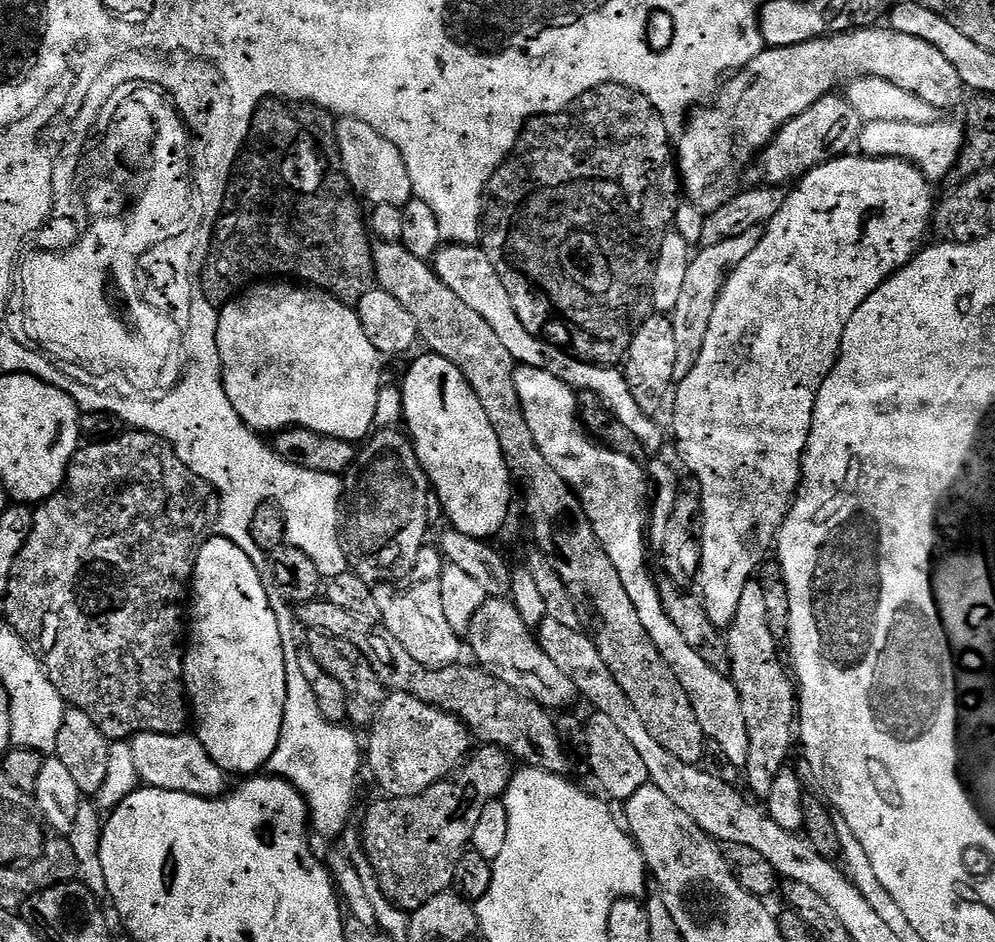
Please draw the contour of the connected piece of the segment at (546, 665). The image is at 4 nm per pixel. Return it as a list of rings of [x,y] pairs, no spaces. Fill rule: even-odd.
[[[490,598],[474,614],[474,622],[470,622],[470,630],[466,644],[472,647],[475,663],[486,669],[494,678],[506,682],[506,686],[514,686],[530,699],[537,700],[549,710],[564,710],[578,693],[574,682],[562,672],[561,667],[542,650],[537,633],[522,622],[522,614],[508,598]]]

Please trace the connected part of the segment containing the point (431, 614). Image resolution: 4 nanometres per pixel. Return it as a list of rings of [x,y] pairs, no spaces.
[[[391,583],[381,584],[375,589],[378,610],[380,611],[380,620],[384,628],[402,642],[402,647],[412,655],[417,662],[422,662],[422,666],[431,668],[445,668],[451,664],[457,663],[461,659],[460,644],[462,648],[461,637],[456,635],[454,630],[450,630],[450,622],[446,622],[446,614],[442,611],[442,594],[435,588],[400,588],[404,586],[393,586]]]

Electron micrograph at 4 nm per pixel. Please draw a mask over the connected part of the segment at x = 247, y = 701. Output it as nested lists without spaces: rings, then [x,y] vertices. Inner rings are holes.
[[[219,534],[213,535],[202,546],[196,559],[196,575],[192,577],[190,592],[194,603],[190,608],[190,635],[184,654],[184,691],[188,693],[194,728],[196,724],[194,735],[223,772],[237,772],[240,778],[248,778],[269,763],[282,734],[287,682],[278,618],[271,609],[267,587],[246,550]]]

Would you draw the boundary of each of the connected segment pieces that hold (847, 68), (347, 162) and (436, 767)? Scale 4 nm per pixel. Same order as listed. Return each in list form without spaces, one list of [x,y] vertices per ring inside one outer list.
[[[890,26],[838,32],[794,46],[765,47],[744,68],[719,85],[711,103],[697,107],[687,117],[674,148],[687,203],[707,214],[730,202],[730,198],[741,191],[740,179],[790,118],[798,118],[798,114],[810,110],[814,102],[833,95],[839,84],[840,87],[847,85],[859,76],[894,82],[894,86],[918,94],[922,102],[930,102],[930,106],[938,110],[956,108],[960,103],[961,107],[966,100],[966,89],[962,78],[958,78],[958,70],[950,66],[940,51],[934,50],[930,42],[910,38],[910,34],[898,34],[898,30]]]
[[[349,116],[337,119],[336,141],[348,183],[361,201],[369,200],[369,205],[372,206],[385,204],[401,209],[413,199],[410,170],[406,170],[406,162],[398,146],[382,138],[382,134],[374,130],[374,126],[366,126],[366,122]]]
[[[405,692],[385,695],[382,710],[378,710],[378,718],[374,718],[367,736],[366,768],[380,783],[384,791],[381,793],[389,797],[417,796],[422,790],[453,775],[474,744],[472,733],[457,716]]]

